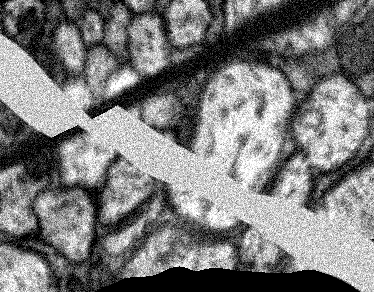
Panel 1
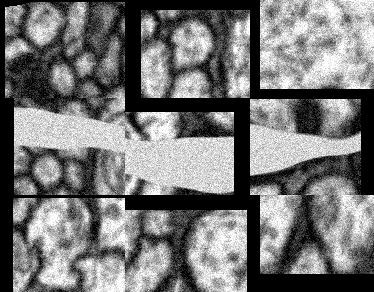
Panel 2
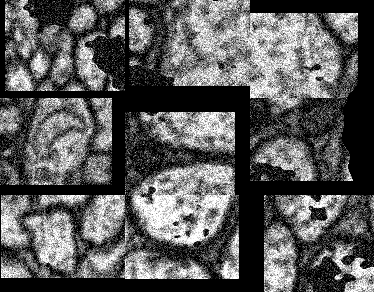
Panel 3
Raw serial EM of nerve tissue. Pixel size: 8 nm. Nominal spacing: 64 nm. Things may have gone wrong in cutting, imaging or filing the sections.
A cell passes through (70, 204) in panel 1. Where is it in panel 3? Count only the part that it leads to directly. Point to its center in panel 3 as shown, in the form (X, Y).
(54, 242)

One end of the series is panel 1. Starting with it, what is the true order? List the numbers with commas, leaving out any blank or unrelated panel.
1, 2, 3

